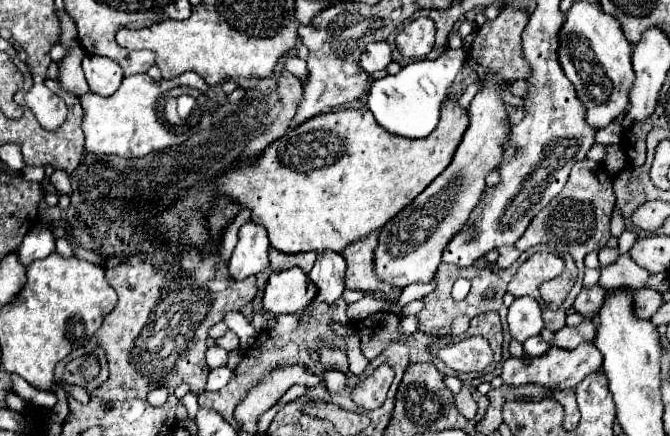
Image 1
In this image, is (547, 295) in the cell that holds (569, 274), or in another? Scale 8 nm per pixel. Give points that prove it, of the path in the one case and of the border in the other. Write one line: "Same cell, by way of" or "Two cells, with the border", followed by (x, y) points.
Same cell, by way of (560, 287)

